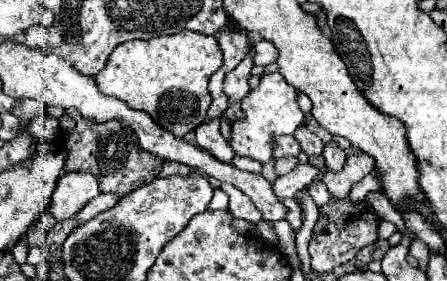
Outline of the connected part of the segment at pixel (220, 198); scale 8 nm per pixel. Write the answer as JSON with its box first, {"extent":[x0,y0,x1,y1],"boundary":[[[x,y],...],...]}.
{"extent":[208,188,228,210],"boundary":[[[216,188],[214,190],[214,196],[212,196],[210,204],[208,204],[208,208],[210,210],[224,210],[224,208],[228,208],[228,194],[224,190]]]}

